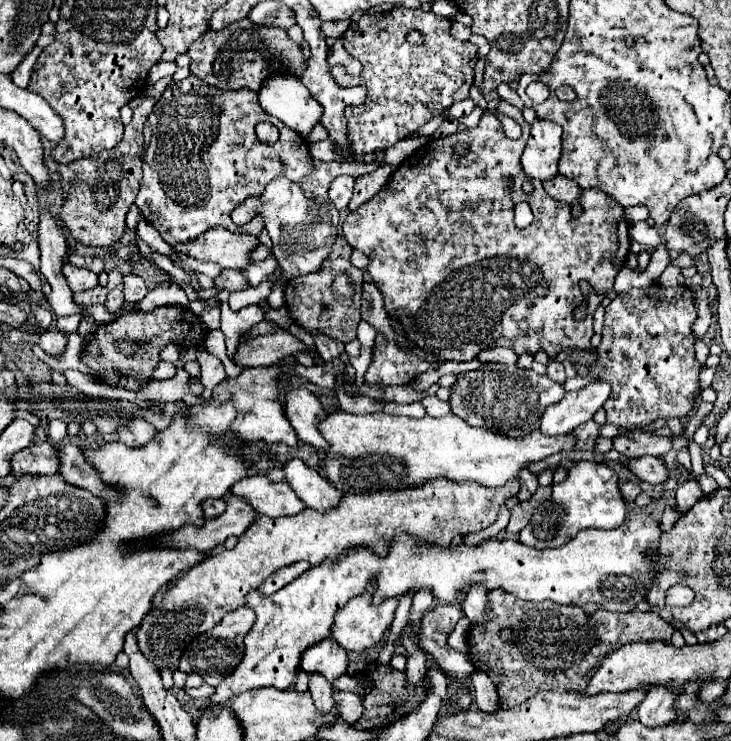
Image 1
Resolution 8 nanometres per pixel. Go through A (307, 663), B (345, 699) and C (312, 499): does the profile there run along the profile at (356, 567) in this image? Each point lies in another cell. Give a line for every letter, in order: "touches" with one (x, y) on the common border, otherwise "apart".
A: touches (306, 649)
B: apart
C: apart

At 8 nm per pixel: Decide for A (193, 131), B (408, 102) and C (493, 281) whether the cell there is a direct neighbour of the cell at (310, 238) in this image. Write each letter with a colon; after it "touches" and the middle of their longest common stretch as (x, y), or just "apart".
A: touches (288, 178)
B: touches (394, 143)
C: touches (414, 151)

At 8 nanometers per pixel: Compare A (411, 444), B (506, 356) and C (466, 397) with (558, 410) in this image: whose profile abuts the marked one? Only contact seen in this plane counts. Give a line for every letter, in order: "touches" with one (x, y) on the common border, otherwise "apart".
A: touches (552, 435)
B: apart
C: touches (547, 407)

